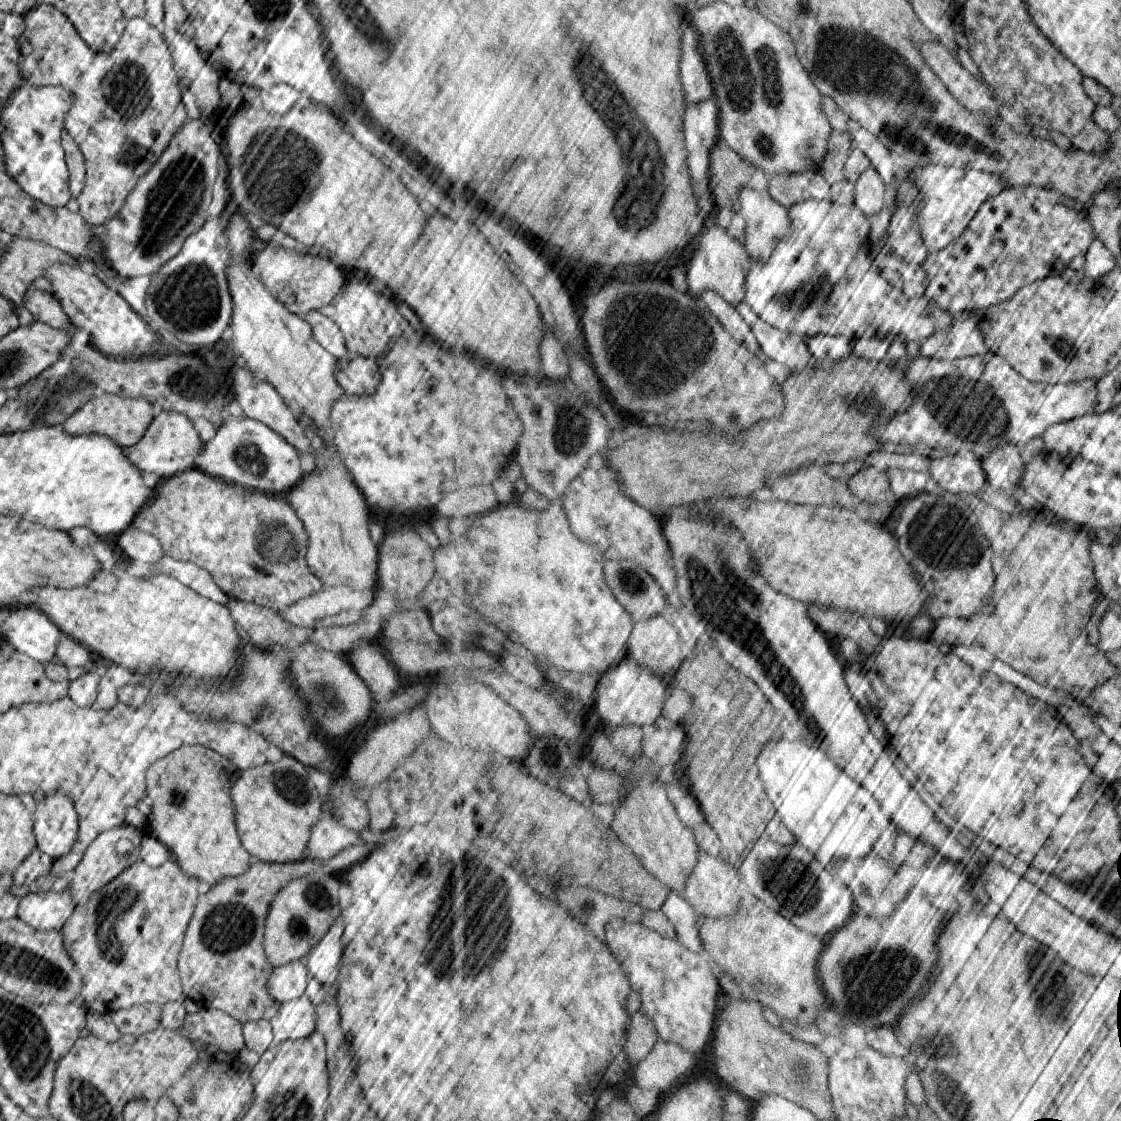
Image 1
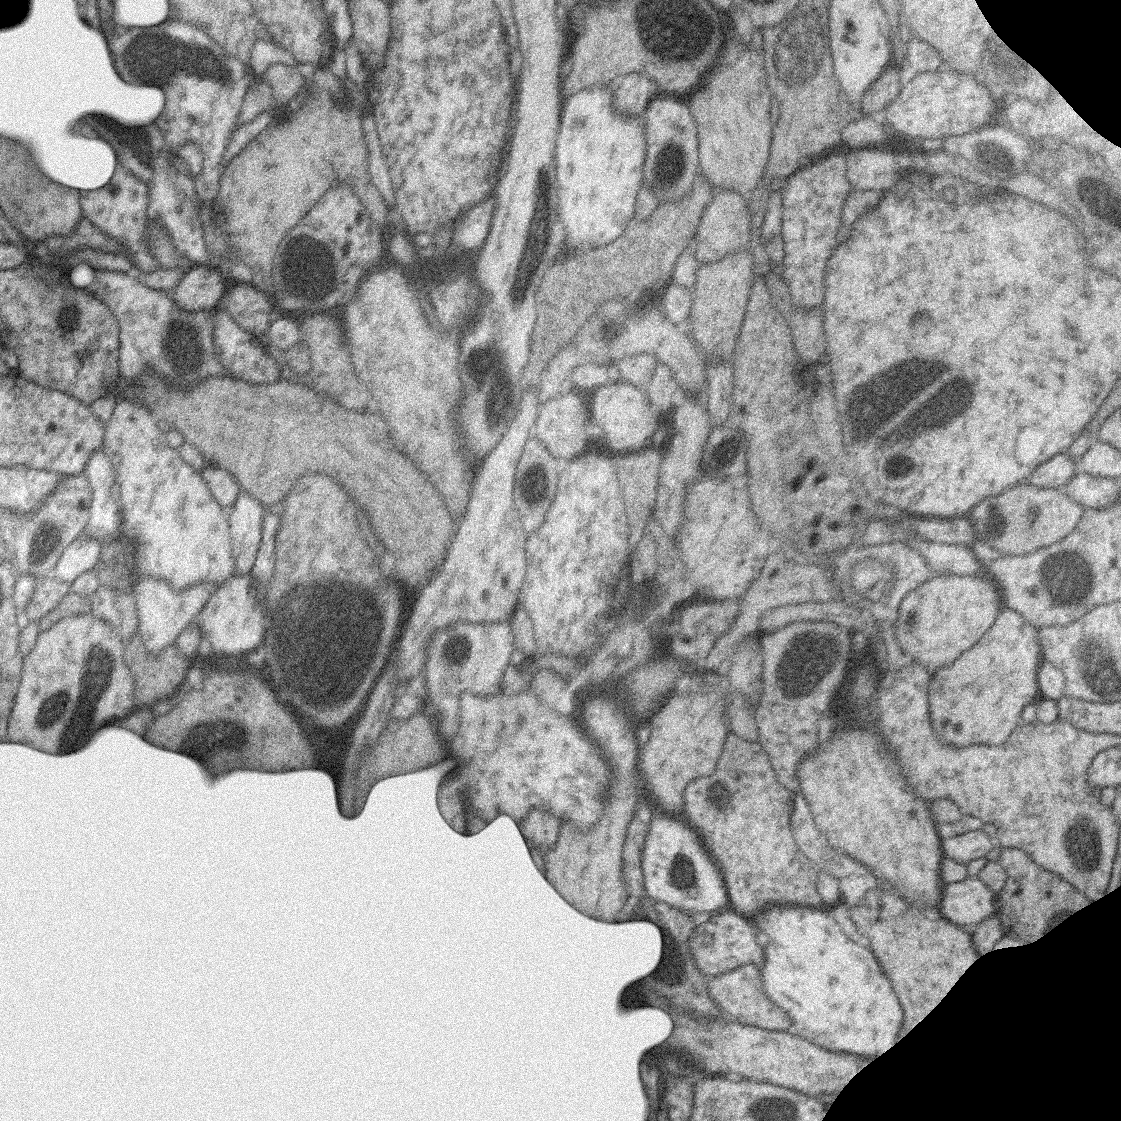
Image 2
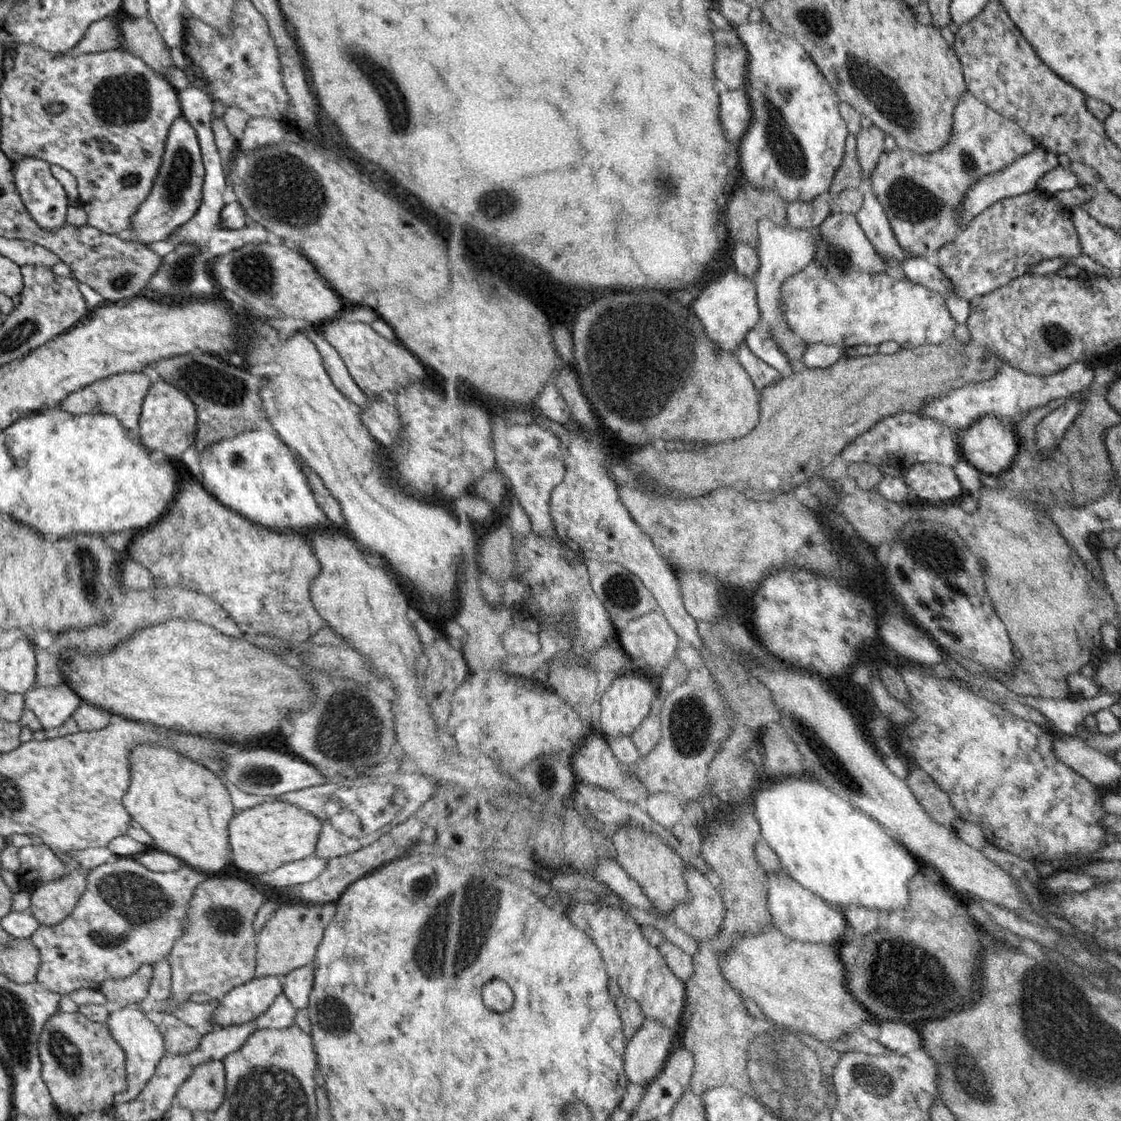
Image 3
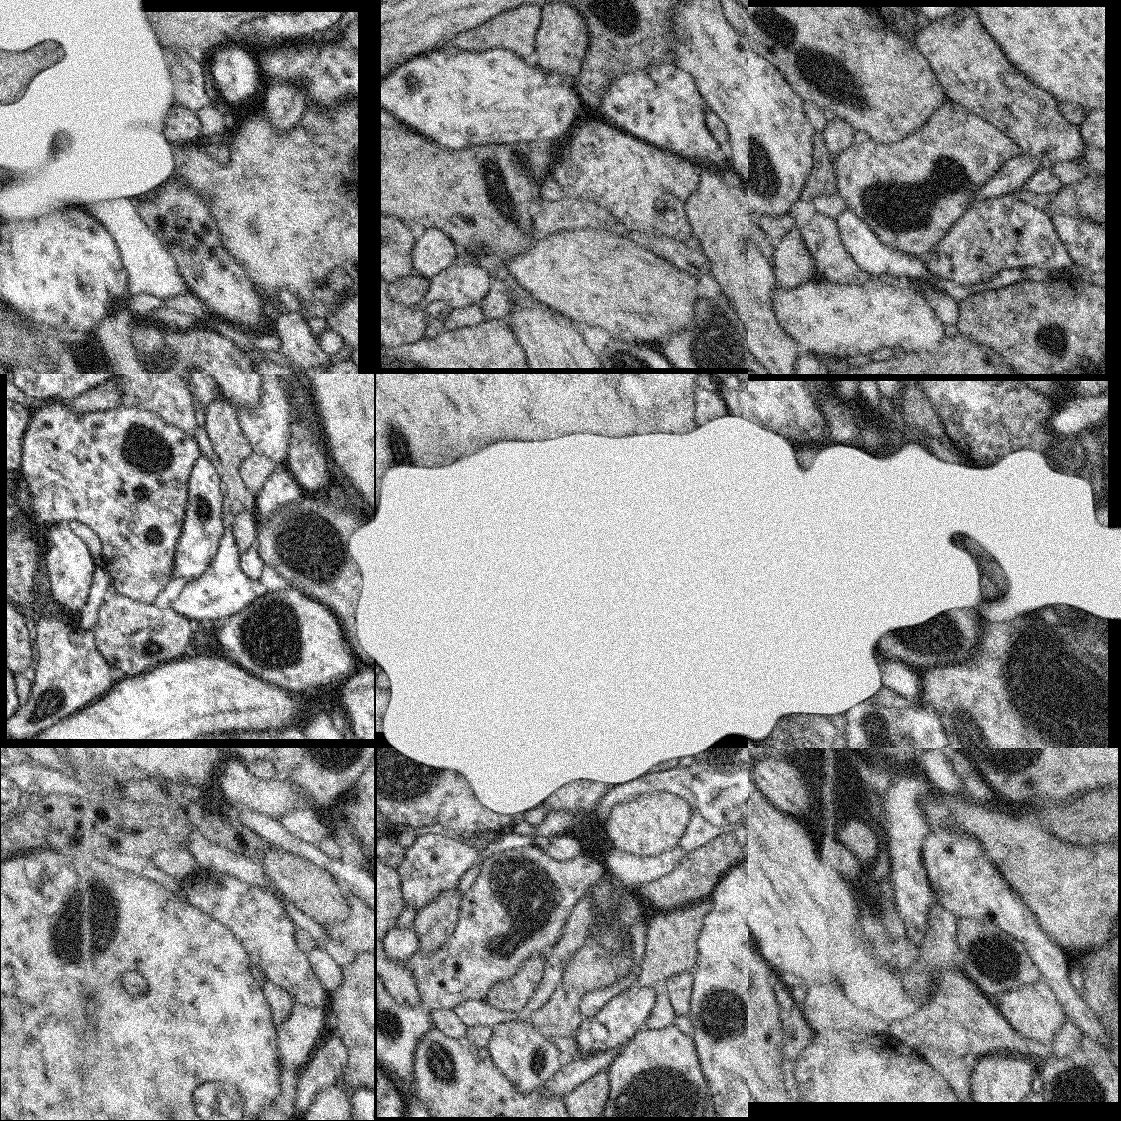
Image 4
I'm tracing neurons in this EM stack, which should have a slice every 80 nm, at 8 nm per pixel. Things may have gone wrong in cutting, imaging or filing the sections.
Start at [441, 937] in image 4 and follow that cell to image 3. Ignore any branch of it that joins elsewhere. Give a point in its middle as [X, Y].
[52, 902]

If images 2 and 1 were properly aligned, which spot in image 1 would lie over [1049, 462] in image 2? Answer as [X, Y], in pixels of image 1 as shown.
[327, 975]

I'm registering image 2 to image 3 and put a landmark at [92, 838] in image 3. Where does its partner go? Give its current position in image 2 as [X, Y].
[1060, 734]

